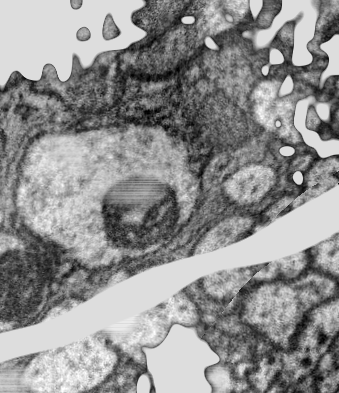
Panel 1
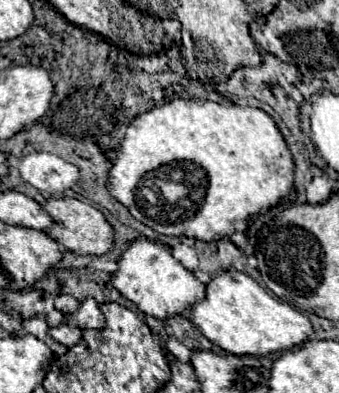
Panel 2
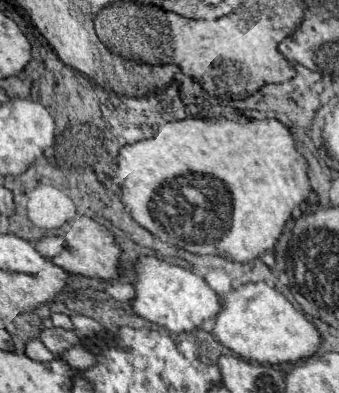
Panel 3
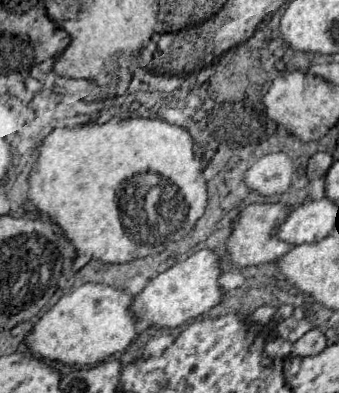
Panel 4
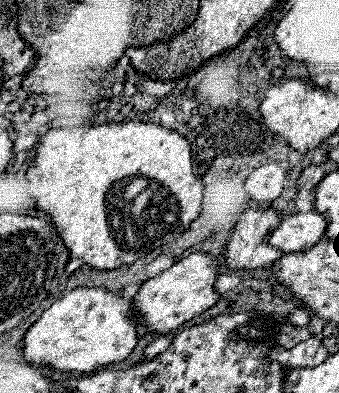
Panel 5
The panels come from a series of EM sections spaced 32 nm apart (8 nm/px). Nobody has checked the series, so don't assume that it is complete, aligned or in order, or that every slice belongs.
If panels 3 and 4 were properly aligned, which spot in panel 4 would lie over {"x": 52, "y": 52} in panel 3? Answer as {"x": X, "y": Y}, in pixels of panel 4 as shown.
{"x": 260, "y": 29}

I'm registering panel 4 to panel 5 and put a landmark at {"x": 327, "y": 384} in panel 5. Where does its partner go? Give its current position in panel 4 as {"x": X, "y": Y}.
{"x": 328, "y": 374}

